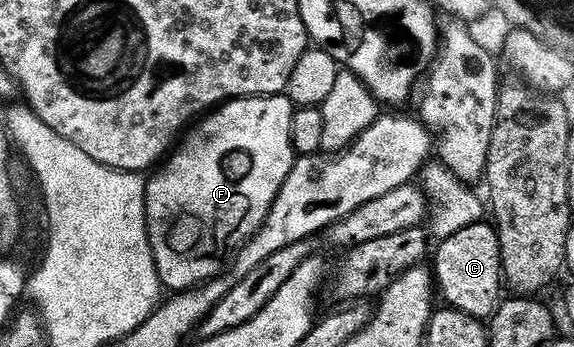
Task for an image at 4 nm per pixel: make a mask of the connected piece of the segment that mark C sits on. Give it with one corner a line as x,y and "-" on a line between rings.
487,220
470,223
455,231
454,235
442,238
434,249
430,268
434,274
434,285
444,296
445,306
462,311
471,317
487,319
502,300
502,270
500,268
500,244
495,224

